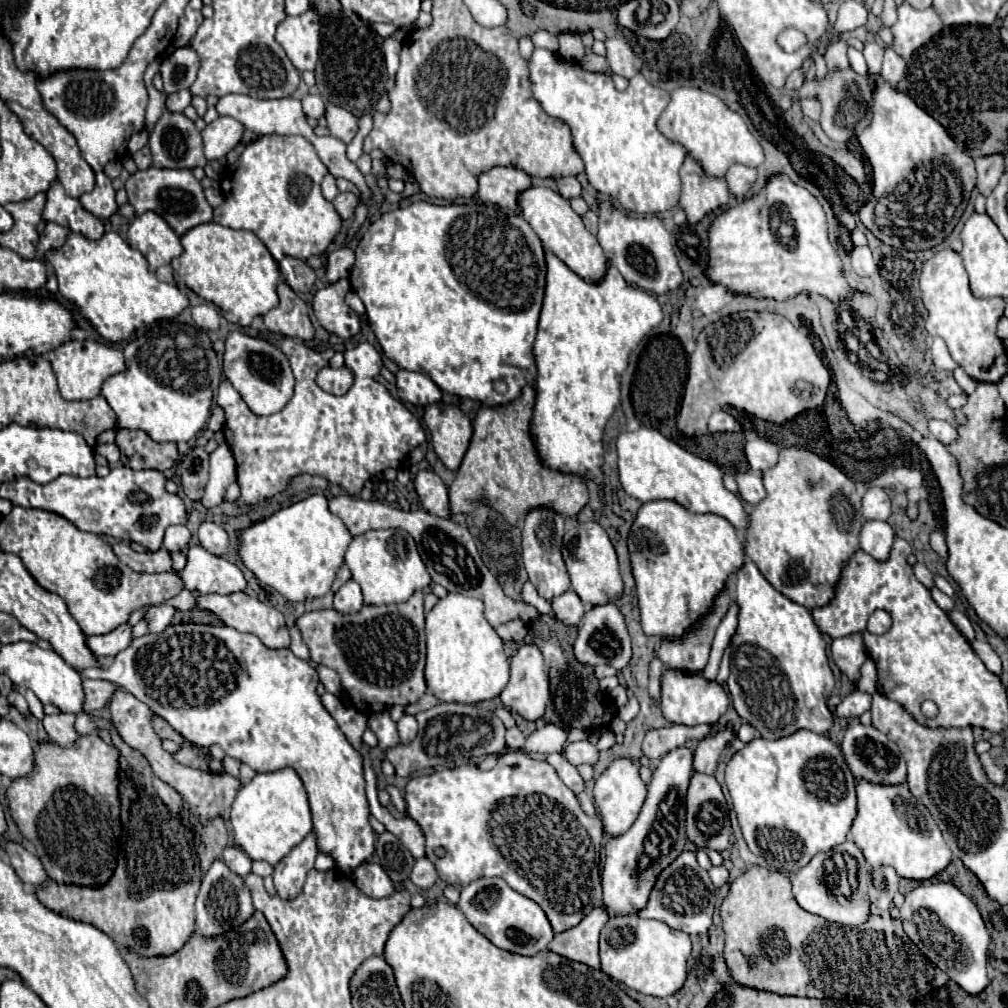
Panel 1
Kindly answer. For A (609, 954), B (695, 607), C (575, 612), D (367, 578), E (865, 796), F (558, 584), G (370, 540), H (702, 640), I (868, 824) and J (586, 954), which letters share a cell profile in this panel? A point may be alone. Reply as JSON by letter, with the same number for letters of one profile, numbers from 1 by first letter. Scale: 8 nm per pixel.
{"A":1,"B":2,"C":3,"D":4,"E":5,"F":6,"G":4,"H":7,"I":5,"J":8}

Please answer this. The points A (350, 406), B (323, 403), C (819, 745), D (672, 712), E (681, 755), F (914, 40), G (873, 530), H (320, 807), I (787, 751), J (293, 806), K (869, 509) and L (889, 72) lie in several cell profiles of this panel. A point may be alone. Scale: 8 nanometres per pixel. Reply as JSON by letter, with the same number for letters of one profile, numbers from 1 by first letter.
{"A":1,"B":1,"C":2,"D":3,"E":4,"F":5,"G":6,"H":7,"I":2,"J":8,"K":9,"L":10}

